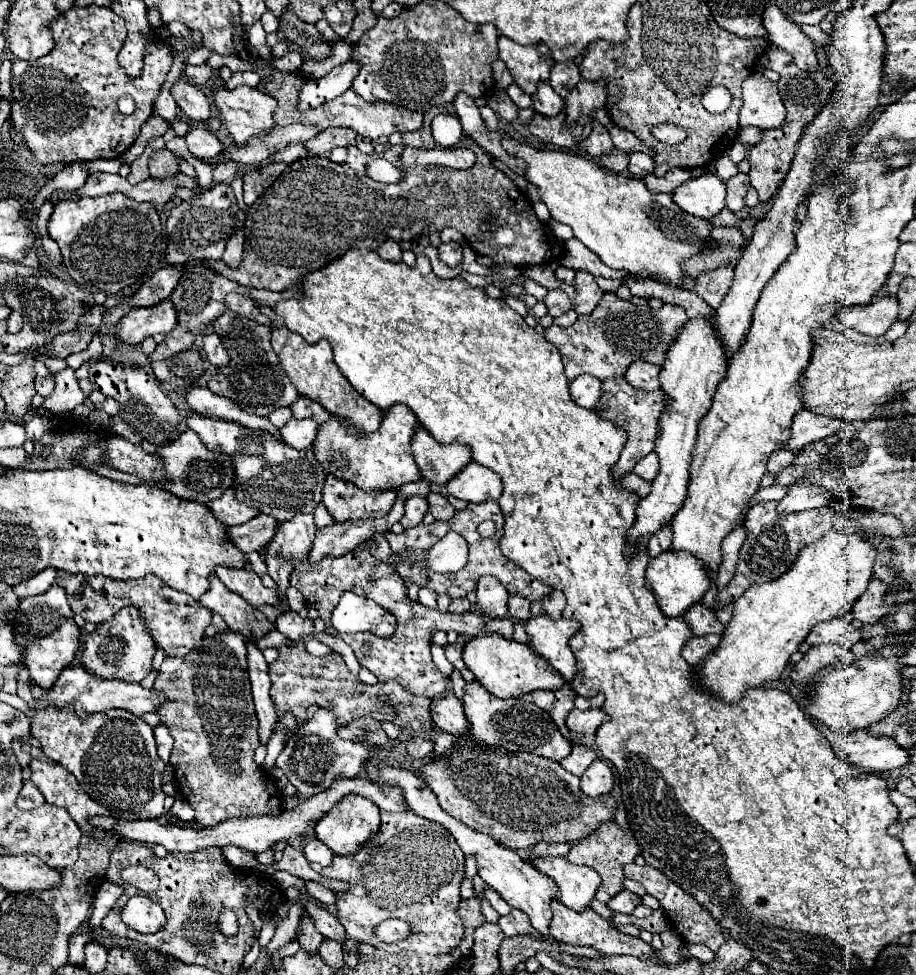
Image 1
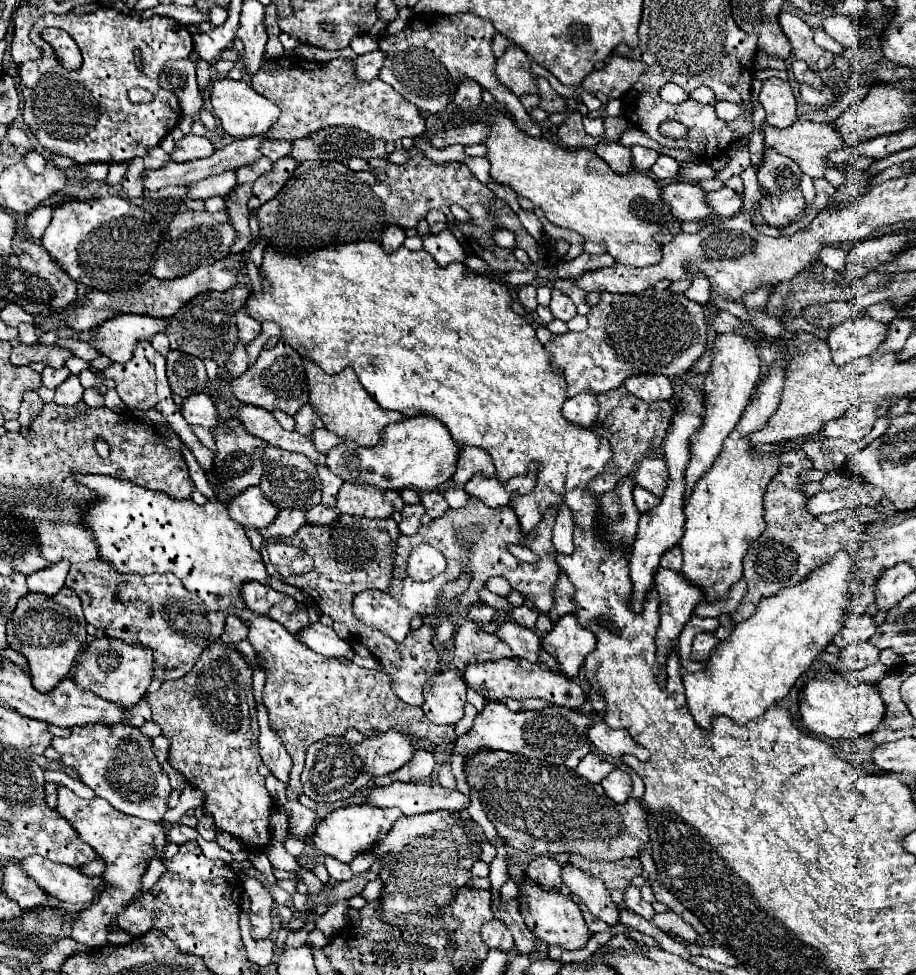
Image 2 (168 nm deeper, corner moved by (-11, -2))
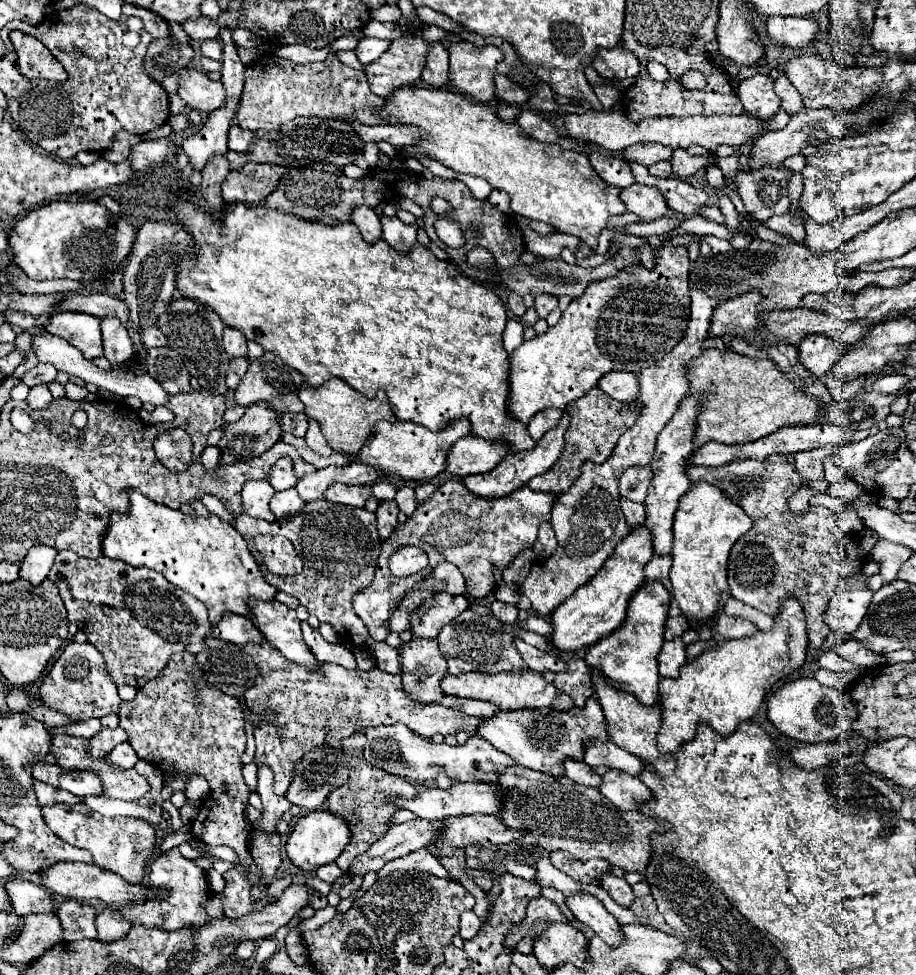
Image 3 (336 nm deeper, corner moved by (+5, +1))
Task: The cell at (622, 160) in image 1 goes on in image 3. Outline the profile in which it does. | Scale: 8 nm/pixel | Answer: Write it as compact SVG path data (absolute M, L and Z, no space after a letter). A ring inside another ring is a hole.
M638 143L638 145L632 145L626 151L622 151L622 155L626 159L634 159L634 161L638 161L642 165L652 165L656 161L670 159L672 149L664 147L664 145L658 145L658 143Z

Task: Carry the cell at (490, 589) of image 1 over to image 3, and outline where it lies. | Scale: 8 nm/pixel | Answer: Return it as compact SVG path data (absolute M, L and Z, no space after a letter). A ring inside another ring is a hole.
M438 593L432 599L422 601L418 611L410 613L410 631L416 637L434 639L440 629L452 623L466 607L468 599L464 595L450 597L450 593Z

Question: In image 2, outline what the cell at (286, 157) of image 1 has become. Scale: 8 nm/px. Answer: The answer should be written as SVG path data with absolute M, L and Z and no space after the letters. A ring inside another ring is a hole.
M264 140L262 142L262 154L270 160L280 160L292 154L292 144L288 140Z

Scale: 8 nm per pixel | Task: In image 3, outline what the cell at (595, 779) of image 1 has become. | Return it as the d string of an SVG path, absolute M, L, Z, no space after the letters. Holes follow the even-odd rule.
M606 771L600 793L622 811L638 811L642 803L652 799L650 789L638 777L626 775L622 771Z

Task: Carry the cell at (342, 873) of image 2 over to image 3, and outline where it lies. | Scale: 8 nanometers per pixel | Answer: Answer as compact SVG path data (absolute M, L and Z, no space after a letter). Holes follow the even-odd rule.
M328 863L328 865L318 867L318 869L316 869L316 875L318 875L322 881L334 883L334 881L336 881L336 879L342 875L342 871L340 871L340 867L338 867L336 863Z

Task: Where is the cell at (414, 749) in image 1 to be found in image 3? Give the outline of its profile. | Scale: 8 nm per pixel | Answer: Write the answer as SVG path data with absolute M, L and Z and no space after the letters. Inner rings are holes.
M348 759L348 781L342 787L336 787L336 791L330 791L328 795L328 811L336 817L344 817L348 827L350 827L350 843L346 845L346 849L342 851L342 855L334 861L342 871L348 871L348 867L352 865L354 857L358 857L360 853L364 853L372 843L376 843L386 831L388 831L388 823L394 821L394 813L398 811L396 805L392 805L390 801L394 797L404 797L404 799L414 799L418 795L416 787L412 787L406 779L390 775L374 765L370 765L368 761L360 759Z

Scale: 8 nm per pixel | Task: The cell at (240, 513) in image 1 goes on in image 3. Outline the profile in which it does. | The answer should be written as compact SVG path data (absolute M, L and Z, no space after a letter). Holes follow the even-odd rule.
M260 479L260 481L246 481L244 489L242 489L242 505L244 505L244 513L250 517L260 517L266 521L276 521L276 517L272 515L272 509L268 507L270 497L276 491L270 487L268 479Z

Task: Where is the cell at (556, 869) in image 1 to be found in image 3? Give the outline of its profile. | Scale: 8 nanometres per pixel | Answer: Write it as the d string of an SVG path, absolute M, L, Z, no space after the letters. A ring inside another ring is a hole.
M576 893L572 897L566 899L566 905L570 907L570 911L574 913L574 917L578 921L582 921L584 925L588 925L600 939L604 939L610 947L618 947L624 941L624 935L620 931L620 923L618 919L614 919L604 905L594 899L588 893Z

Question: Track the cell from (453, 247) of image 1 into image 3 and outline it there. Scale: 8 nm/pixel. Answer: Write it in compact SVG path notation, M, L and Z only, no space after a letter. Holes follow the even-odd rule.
M384 213L380 215L382 221L382 237L396 249L402 253L408 253L414 245L416 245L416 231L418 225L404 225L398 217L386 217Z

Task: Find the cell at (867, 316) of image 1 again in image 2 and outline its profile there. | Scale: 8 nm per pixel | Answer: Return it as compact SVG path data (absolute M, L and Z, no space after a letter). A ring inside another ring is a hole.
M864 314L836 324L826 340L832 350L834 364L844 366L860 356L872 354L888 336L888 326L890 324L876 322Z

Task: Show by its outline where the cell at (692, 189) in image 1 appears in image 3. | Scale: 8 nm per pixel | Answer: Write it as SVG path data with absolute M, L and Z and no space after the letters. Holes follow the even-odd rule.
M638 183L622 189L620 199L626 205L626 211L638 215L640 221L654 221L658 217L664 217L668 211L666 201L658 189Z

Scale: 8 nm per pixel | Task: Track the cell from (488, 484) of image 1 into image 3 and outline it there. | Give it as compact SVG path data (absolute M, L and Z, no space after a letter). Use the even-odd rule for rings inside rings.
M564 411L564 415L560 417L560 423L550 429L538 443L534 449L528 449L528 451L518 451L518 453L510 453L506 455L492 471L488 473L482 473L482 475L468 475L464 479L466 487L474 493L474 495L480 495L480 497L488 497L488 499L496 499L496 497L504 497L504 495L510 495L512 491L524 487L532 477L540 475L540 473L546 473L560 457L562 453L562 447L564 447L564 433L568 429L568 423L570 423L570 415Z

